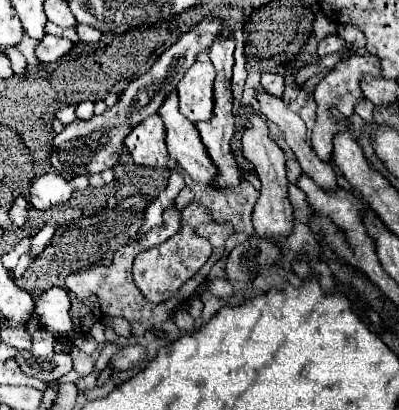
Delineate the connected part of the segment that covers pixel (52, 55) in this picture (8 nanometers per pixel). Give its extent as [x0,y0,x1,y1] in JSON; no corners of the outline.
[35,35,73,63]

